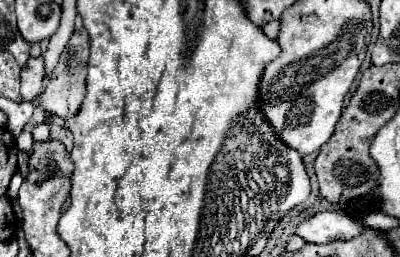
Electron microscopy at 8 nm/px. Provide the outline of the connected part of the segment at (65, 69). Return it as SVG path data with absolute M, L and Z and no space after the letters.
M83 28L81 32L73 32L69 44L65 46L57 68L53 70L53 76L49 78L43 94L39 96L39 104L49 114L57 114L61 118L73 116L73 112L79 110L83 98L85 98L85 76L87 76L87 60L89 60L89 34Z

